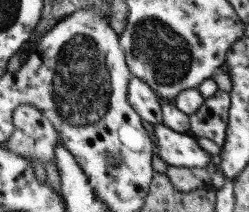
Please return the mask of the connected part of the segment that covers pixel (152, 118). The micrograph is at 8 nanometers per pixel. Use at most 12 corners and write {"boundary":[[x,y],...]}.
{"boundary":[[133,75],[127,98],[133,110],[151,125],[162,123],[164,101]]}

